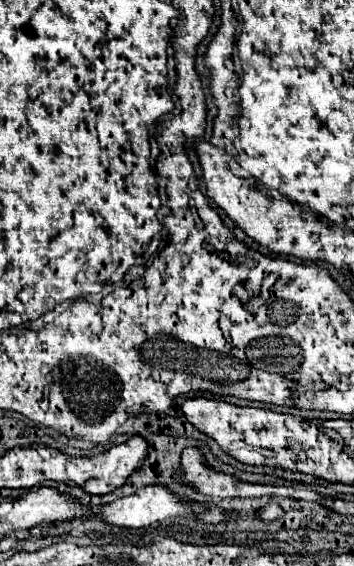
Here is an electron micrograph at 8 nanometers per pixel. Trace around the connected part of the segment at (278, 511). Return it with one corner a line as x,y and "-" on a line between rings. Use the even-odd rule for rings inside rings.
270,504
270,506
266,506
266,508
260,508
258,510
258,518
262,520
262,522
276,522
276,520
280,520
284,516
284,510
278,506
278,504

